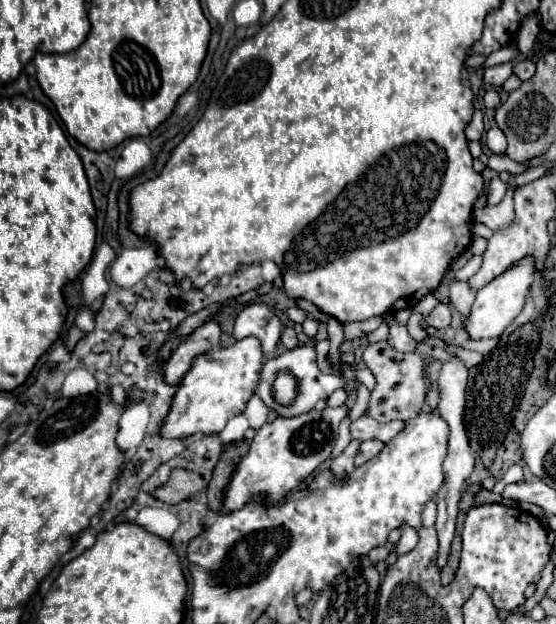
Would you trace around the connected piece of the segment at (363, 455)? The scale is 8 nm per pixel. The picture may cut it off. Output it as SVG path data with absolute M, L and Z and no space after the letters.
M379 440L361 442L359 452L357 452L357 456L355 456L355 466L361 466L361 464L365 464L367 460L371 460L373 456L377 456L377 454L381 452L381 448L383 448L383 442L379 442Z

